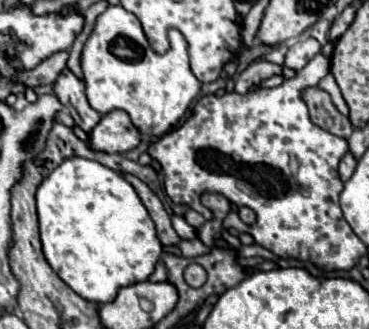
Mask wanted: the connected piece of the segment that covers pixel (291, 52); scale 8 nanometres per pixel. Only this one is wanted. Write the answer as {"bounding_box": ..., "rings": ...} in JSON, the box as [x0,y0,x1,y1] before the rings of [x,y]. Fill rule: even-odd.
{"bounding_box":[286,37,322,71],"rings":[[[304,37],[302,41],[298,41],[298,43],[294,43],[290,49],[288,49],[288,53],[286,53],[286,67],[292,67],[292,69],[296,69],[296,71],[300,71],[318,51],[322,49],[322,45],[316,41],[316,39],[312,39],[312,37]]]}

